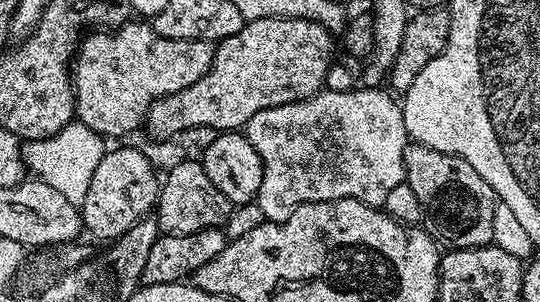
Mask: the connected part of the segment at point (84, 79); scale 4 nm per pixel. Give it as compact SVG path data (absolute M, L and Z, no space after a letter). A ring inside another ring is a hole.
M129 20L111 32L104 28L93 29L81 37L70 66L72 94L76 97L75 117L93 135L105 134L108 138L124 138L127 134L134 133L139 126L141 129L145 125L148 110L158 99L174 92L182 92L182 88L190 88L190 84L197 82L212 67L214 59L216 46L213 43L206 42L203 38L163 38L144 20Z

